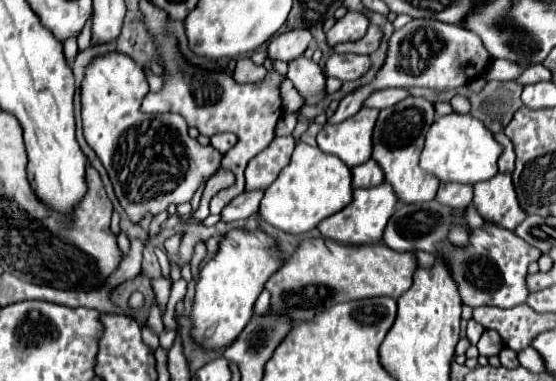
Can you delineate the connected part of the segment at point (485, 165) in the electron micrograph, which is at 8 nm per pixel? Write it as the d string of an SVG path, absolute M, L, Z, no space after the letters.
M447 114L437 118L425 138L425 148L421 152L421 168L441 182L461 182L475 184L479 180L489 180L497 174L497 158L501 146L495 142L493 134L473 118L471 114Z

